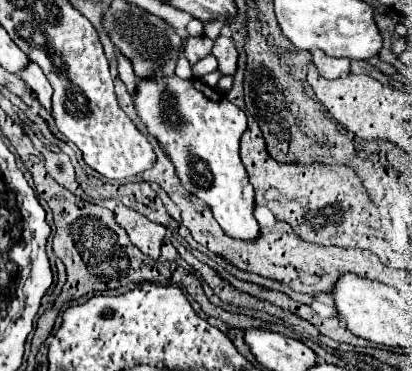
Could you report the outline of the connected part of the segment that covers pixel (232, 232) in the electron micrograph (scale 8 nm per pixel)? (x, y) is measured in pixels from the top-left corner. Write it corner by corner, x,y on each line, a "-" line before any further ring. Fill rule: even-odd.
175,74
137,78
133,100
137,116
147,132
159,140
183,188
211,208
229,236
253,240
259,232
259,224
253,218
255,194
239,158
239,138
247,130
245,112
203,80
183,80

